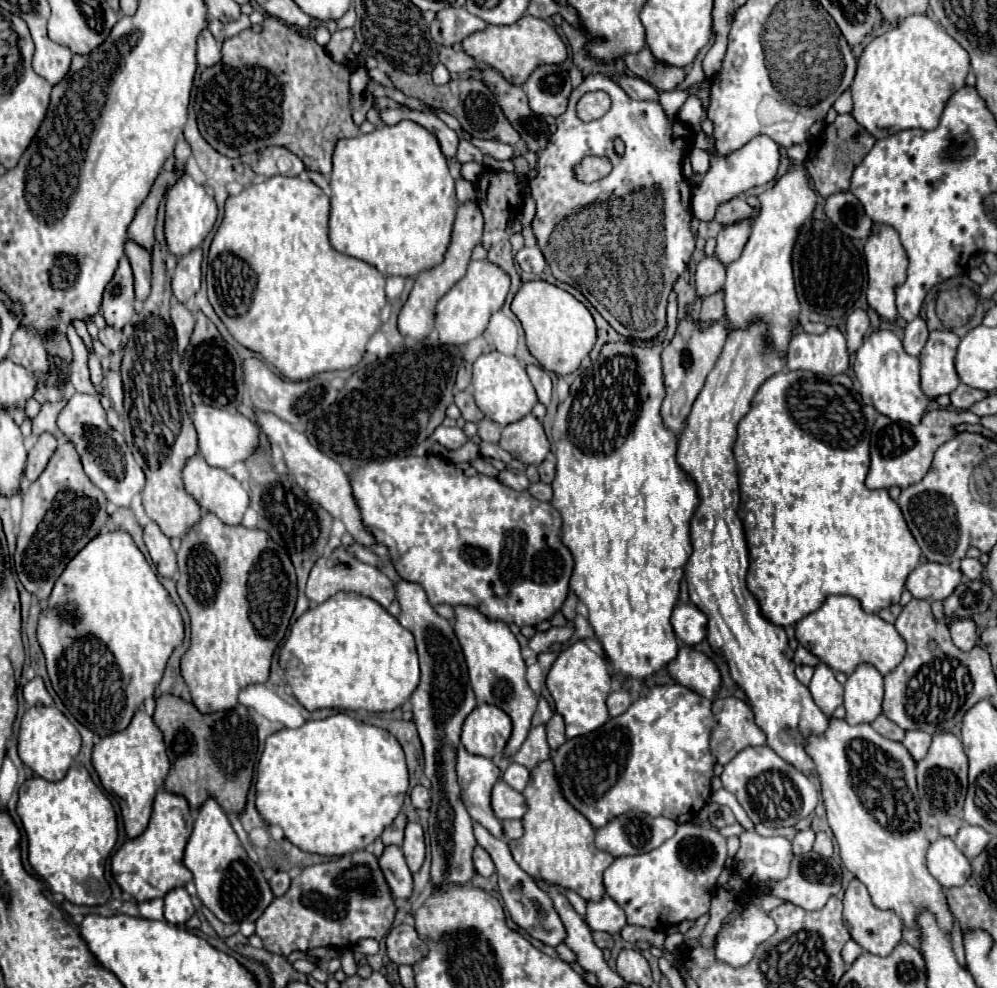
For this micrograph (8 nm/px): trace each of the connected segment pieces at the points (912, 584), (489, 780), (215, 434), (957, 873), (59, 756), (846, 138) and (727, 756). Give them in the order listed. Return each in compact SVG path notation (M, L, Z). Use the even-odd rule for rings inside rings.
M925 562L909 574L905 588L913 594L913 598L921 598L927 602L945 600L959 586L961 578L961 572L953 570L951 566Z
M457 748L457 780L465 794L463 804L469 816L485 826L493 836L503 838L501 822L491 810L491 788L499 780L499 768L483 756L473 756L465 748Z
M195 404L193 410L189 412L195 430L197 430L197 438L199 438L199 452L203 454L203 458L207 460L209 466L217 466L217 468L229 468L239 460L245 460L257 446L257 436L259 436L259 428L247 420L241 414L231 414L227 410L219 410L213 406L205 406L205 404Z
M937 838L927 850L927 868L943 888L963 886L971 876L971 864L951 838Z
M33 706L23 714L17 750L19 758L23 760L25 766L29 766L34 776L49 782L61 780L67 774L79 748L81 748L81 736L77 728L55 706Z
M843 114L837 116L833 124L829 124L823 134L811 144L809 156L805 160L805 170L807 176L813 182L813 188L821 194L821 196L831 196L839 190L847 190L849 188L849 178L851 178L851 170L865 158L865 154L871 150L871 146L875 144L875 138L871 138L853 118L851 114Z
M714 700L712 713L715 730L711 732L711 754L719 766L725 766L739 750L765 744L765 734L755 726L753 714L743 700Z

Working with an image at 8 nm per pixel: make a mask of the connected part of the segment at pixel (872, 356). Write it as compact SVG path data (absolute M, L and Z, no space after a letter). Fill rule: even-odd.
M877 330L863 342L863 346L855 352L853 370L861 384L859 394L865 404L873 406L879 414L889 416L891 420L909 424L917 424L921 420L929 400L919 388L919 360L911 358L903 350L901 340L891 330Z

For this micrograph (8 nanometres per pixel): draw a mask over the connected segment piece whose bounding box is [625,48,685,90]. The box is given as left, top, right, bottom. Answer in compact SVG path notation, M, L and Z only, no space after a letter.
M643 48L639 54L625 56L625 64L635 76L643 78L657 90L675 90L685 78L685 70L659 62L649 48Z

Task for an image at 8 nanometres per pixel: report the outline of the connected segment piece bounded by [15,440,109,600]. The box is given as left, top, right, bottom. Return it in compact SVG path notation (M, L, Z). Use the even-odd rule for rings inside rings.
M69 440L63 442L49 458L43 474L29 484L23 496L23 518L15 552L19 582L31 594L47 600L65 566L107 526L107 520L107 496L85 474L75 444Z

